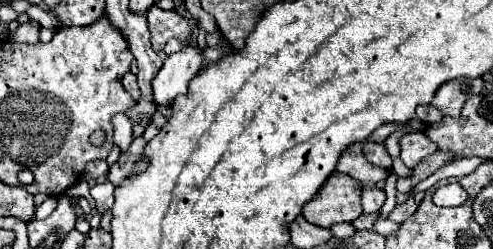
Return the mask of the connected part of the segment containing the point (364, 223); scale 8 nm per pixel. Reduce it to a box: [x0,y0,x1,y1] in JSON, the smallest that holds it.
[351,213,379,229]

